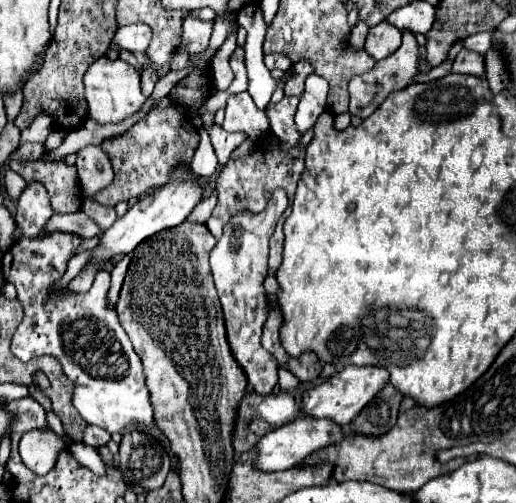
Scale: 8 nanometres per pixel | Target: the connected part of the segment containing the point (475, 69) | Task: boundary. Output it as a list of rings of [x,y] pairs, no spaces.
[[[461,50],[453,62],[453,72],[457,74],[471,74],[471,76],[483,76],[485,74],[485,60],[481,54],[473,50]]]

